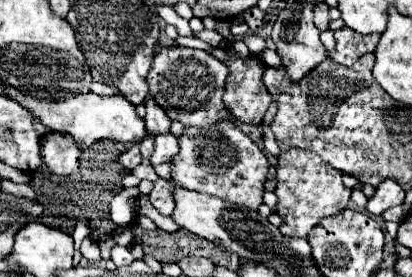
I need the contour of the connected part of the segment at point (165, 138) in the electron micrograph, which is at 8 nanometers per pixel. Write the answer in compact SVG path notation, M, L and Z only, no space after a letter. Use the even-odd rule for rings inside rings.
M157 134L151 164L157 166L163 162L171 162L171 158L177 154L177 150L179 150L179 140L173 134Z

